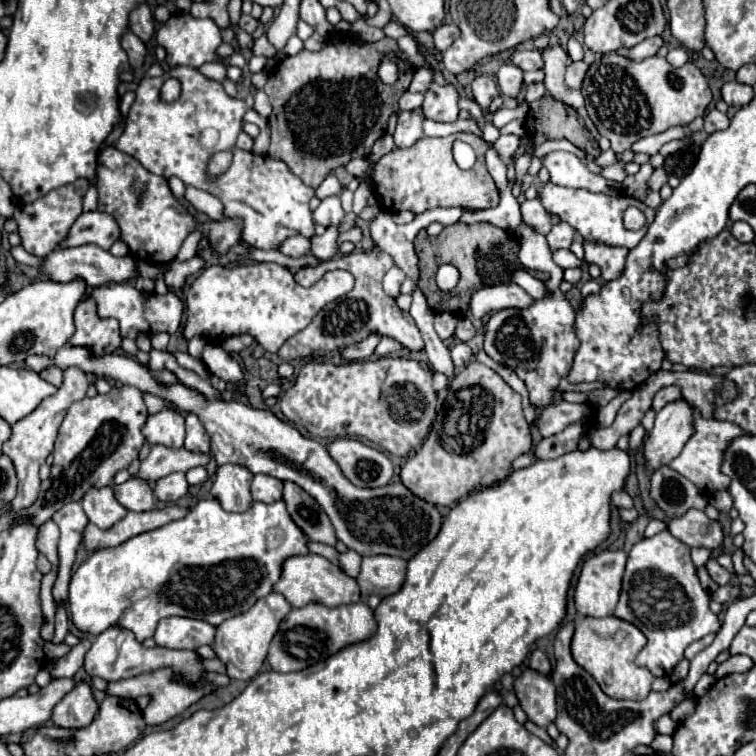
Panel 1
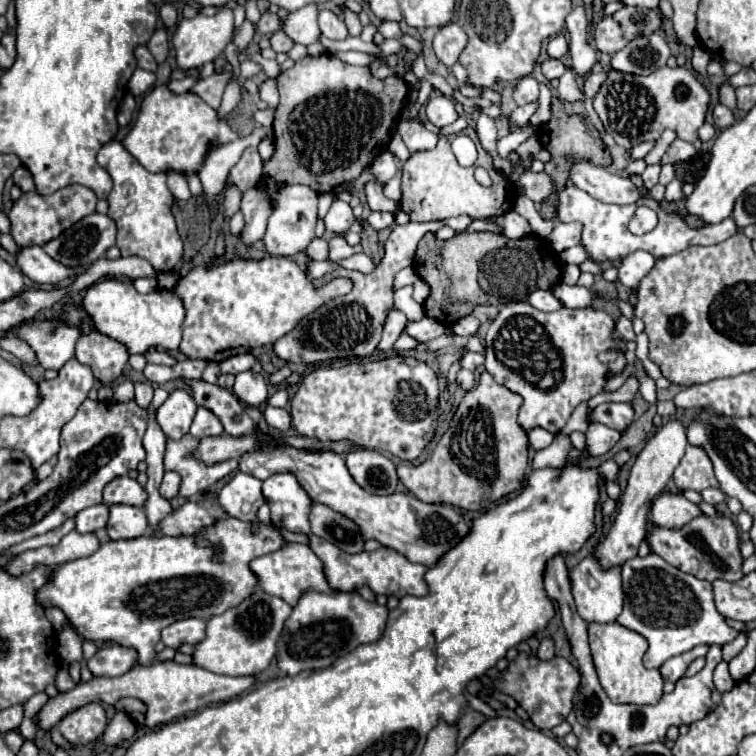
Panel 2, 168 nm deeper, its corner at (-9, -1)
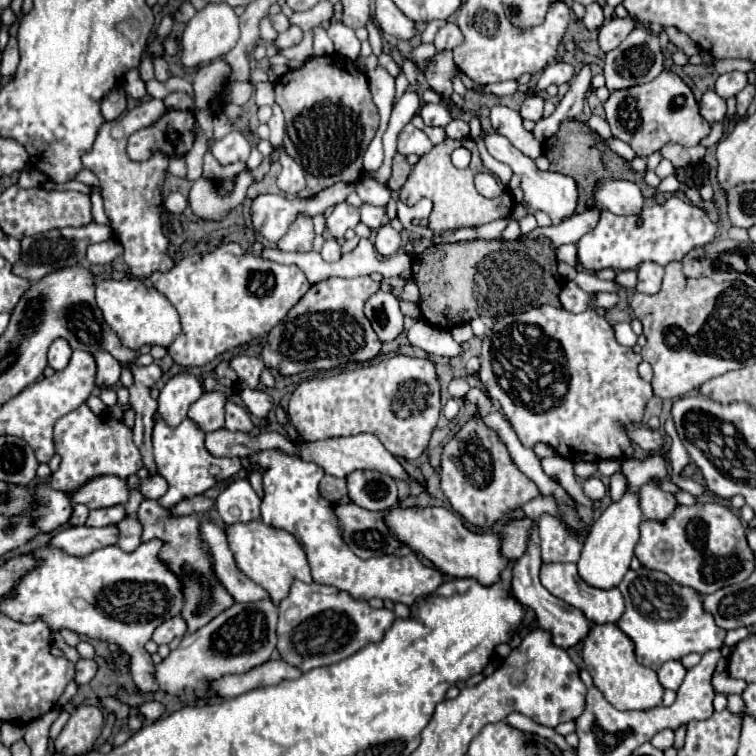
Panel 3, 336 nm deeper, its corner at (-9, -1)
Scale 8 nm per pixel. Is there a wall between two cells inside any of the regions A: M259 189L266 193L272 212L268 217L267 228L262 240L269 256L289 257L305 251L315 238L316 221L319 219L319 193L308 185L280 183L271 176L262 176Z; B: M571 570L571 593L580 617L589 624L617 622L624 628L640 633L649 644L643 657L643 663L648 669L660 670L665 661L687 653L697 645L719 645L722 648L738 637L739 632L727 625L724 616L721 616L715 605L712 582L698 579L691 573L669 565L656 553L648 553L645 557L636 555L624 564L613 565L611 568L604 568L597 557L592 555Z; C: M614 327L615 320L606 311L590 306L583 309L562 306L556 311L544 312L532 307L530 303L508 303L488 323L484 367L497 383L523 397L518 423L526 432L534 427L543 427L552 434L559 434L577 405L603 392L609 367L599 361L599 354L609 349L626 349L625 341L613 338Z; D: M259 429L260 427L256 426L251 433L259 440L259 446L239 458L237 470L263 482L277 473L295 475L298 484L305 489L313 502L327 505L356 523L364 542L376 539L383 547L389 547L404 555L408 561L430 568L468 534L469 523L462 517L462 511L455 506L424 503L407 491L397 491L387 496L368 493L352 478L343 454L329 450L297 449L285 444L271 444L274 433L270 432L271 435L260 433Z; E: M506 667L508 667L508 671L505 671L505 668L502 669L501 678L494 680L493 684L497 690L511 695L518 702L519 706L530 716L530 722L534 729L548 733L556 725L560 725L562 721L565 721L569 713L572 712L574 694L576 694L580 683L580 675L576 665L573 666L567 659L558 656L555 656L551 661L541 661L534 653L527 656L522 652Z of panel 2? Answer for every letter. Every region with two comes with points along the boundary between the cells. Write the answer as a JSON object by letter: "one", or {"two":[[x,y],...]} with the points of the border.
{"A":"one","B":{"two":[[623,564],[621,567],[623,601],[622,609],[615,619],[616,621]]},"C":"one","D":"one","E":"one"}

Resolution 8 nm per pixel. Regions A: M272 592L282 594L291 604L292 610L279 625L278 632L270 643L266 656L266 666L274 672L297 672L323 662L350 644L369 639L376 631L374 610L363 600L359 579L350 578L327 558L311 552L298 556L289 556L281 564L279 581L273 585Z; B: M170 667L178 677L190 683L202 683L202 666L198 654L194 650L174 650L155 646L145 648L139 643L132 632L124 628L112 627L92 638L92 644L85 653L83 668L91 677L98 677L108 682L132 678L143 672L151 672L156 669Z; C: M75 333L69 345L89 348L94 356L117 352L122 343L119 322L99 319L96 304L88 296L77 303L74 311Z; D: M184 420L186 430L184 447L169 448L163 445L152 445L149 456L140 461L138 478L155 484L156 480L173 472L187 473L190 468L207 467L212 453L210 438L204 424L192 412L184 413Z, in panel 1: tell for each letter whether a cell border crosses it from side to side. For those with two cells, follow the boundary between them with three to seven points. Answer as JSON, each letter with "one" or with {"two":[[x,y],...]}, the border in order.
{"A":{"two":[[362,600],[342,603],[333,607],[318,601],[311,601],[300,607],[292,608]]},"B":"one","C":"one","D":{"two":[[183,447],[191,451],[210,452]]}}

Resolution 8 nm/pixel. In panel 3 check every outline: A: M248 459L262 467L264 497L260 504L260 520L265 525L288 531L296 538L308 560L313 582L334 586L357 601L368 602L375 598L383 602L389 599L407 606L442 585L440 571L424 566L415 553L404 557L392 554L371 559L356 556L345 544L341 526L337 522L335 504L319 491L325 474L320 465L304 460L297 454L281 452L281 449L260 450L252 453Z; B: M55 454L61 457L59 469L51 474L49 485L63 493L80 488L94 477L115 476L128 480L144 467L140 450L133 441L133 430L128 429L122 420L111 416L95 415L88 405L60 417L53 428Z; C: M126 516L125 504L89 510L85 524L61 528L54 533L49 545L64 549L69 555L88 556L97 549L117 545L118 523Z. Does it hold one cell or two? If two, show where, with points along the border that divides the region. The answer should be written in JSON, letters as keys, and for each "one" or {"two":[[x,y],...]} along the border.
{"A":"one","B":"one","C":{"two":[[84,524],[96,527],[112,523],[117,524]]}}

